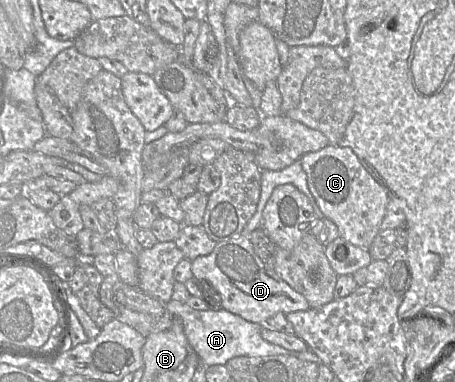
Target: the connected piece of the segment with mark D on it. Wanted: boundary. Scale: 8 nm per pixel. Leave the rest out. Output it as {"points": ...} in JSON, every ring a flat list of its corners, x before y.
{"points":[[240,235,216,243,213,251,191,261,193,278,208,281,221,296,221,308,243,319,262,325,276,313,306,311,310,305,300,293,283,281,255,253,248,236]]}

